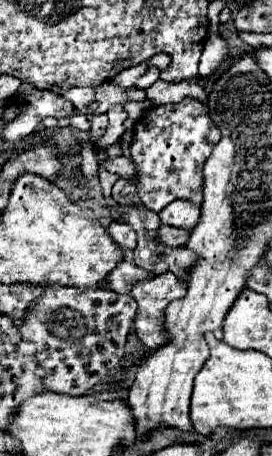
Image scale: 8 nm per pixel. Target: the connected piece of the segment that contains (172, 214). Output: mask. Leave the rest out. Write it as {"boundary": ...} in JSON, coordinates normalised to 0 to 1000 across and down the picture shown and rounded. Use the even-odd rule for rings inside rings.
{"boundary":[[[643,439],[621,452],[607,452],[585,465],[585,474],[592,474],[599,491],[702,504],[732,482],[732,452],[717,452],[717,447],[688,443],[688,439]]]}

